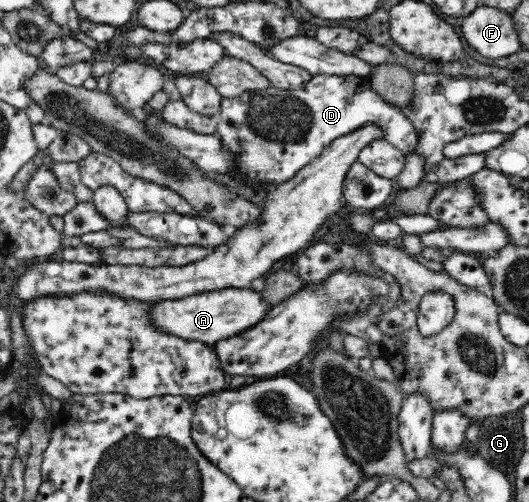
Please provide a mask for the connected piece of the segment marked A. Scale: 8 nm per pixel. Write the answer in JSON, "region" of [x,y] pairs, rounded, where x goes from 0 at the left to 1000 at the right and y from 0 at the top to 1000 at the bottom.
{"region":[[[423,574],[384,580],[344,596],[295,600],[284,618],[291,649],[304,659],[346,673],[405,689],[418,677],[456,669],[499,637],[516,614],[493,582],[471,574]]]}

